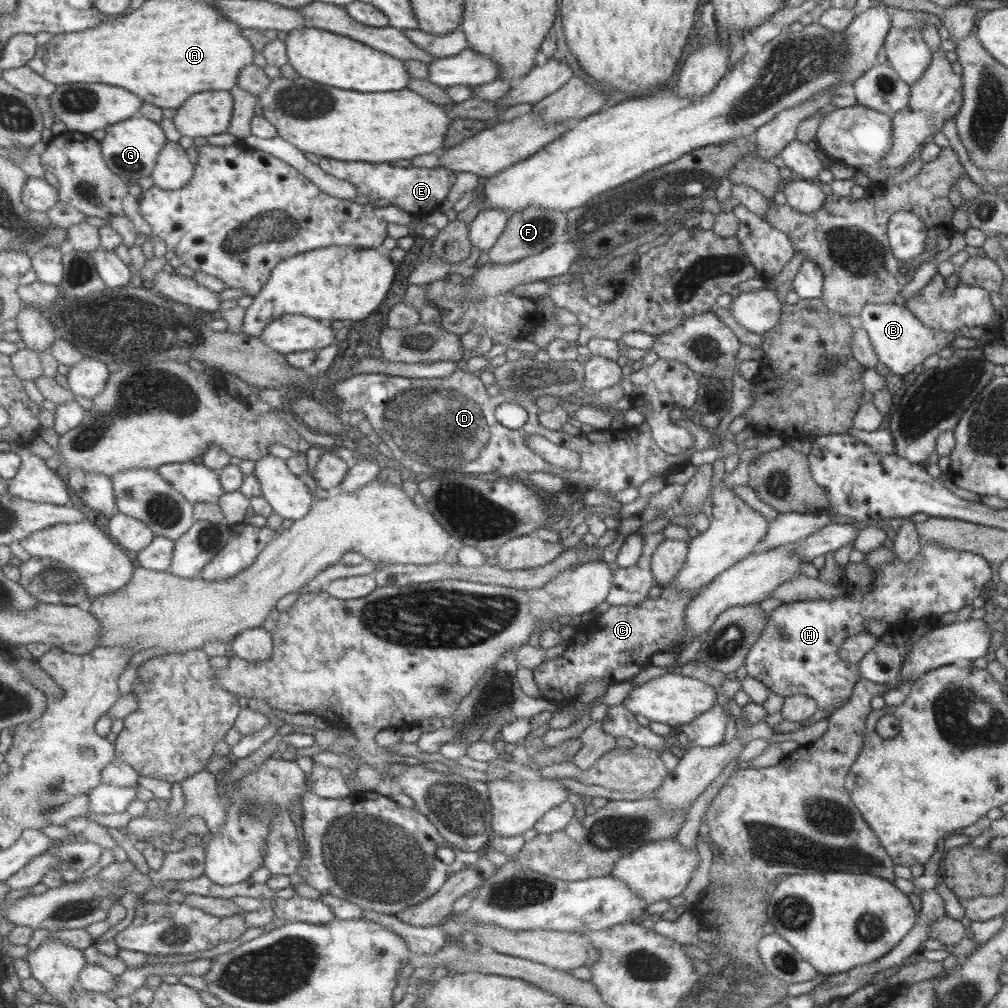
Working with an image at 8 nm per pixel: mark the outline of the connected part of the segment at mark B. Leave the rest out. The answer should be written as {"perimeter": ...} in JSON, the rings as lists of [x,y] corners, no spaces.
{"perimeter":[[[899,300],[889,304],[864,304],[859,318],[878,361],[889,369],[889,373],[901,377],[912,372],[913,368],[922,364],[928,356],[937,355],[941,348],[947,348],[957,337],[957,334],[927,328]]]}

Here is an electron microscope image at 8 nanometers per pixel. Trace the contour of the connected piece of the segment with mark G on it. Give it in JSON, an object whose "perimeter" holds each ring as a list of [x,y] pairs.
{"perimeter":[[[133,116],[123,122],[109,125],[105,131],[106,135],[101,140],[103,158],[115,174],[122,176],[128,183],[137,183],[137,180],[145,176],[152,176],[160,152],[169,142],[158,122],[144,116]]]}

